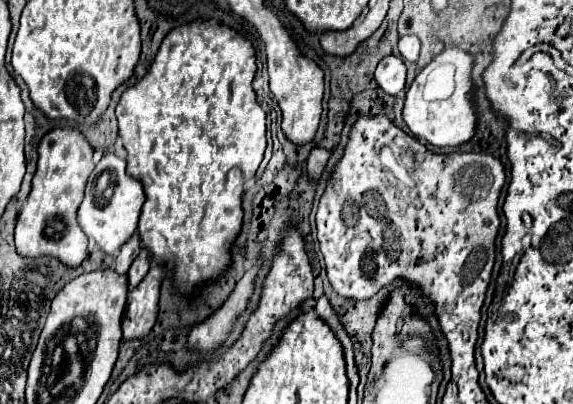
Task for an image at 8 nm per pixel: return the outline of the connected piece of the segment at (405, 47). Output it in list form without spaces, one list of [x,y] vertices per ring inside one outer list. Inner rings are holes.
[[[407,35],[399,39],[399,53],[407,59],[407,61],[417,61],[419,57],[419,39],[415,35]]]

